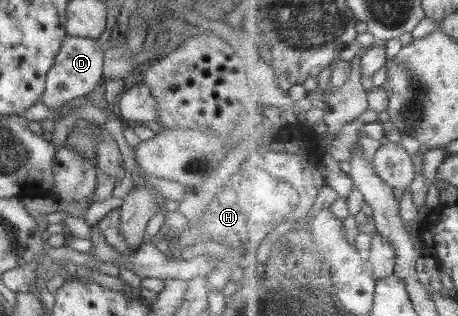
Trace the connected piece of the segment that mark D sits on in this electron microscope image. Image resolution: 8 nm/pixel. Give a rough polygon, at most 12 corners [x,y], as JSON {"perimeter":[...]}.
{"perimeter":[[66,35],[40,99],[49,111],[97,87],[104,47]]}

